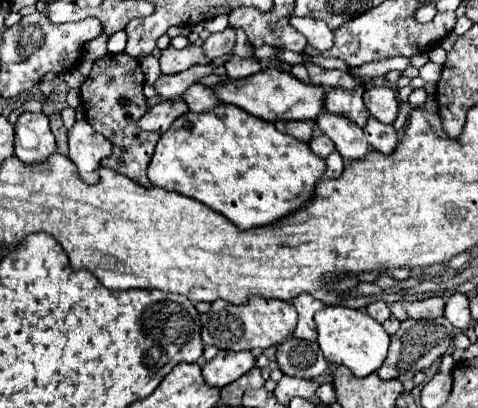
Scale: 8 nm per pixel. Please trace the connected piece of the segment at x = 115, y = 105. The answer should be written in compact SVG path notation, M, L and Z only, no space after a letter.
M108 53L102 59L94 61L92 73L80 87L80 97L82 97L86 121L98 133L108 137L108 141L114 145L112 155L106 157L106 161L102 161L102 165L110 167L118 173L124 173L126 177L130 177L134 183L138 183L142 187L152 187L152 183L146 177L146 169L152 159L154 147L160 139L160 133L138 129L138 121L150 109L142 89L144 89L144 73L142 73L140 63L124 53L118 53L118 55Z

